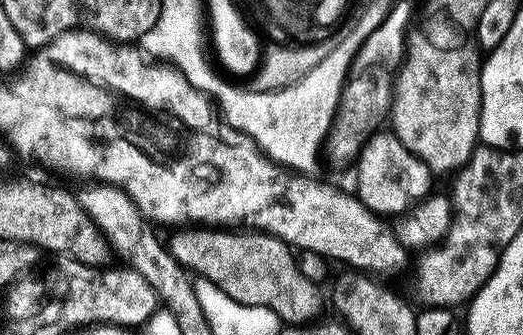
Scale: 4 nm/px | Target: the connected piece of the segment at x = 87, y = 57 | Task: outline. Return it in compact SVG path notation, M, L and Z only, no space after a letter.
M86 29L68 32L67 41L70 61L68 64L73 67L86 65L89 69L97 69L96 78L106 84L112 92L120 96L128 95L123 97L147 109L168 107L172 117L180 119L187 126L184 128L191 133L211 133L216 130L214 127L221 123L220 112L196 84L189 82L170 62L151 58L139 45L120 45L97 31Z

